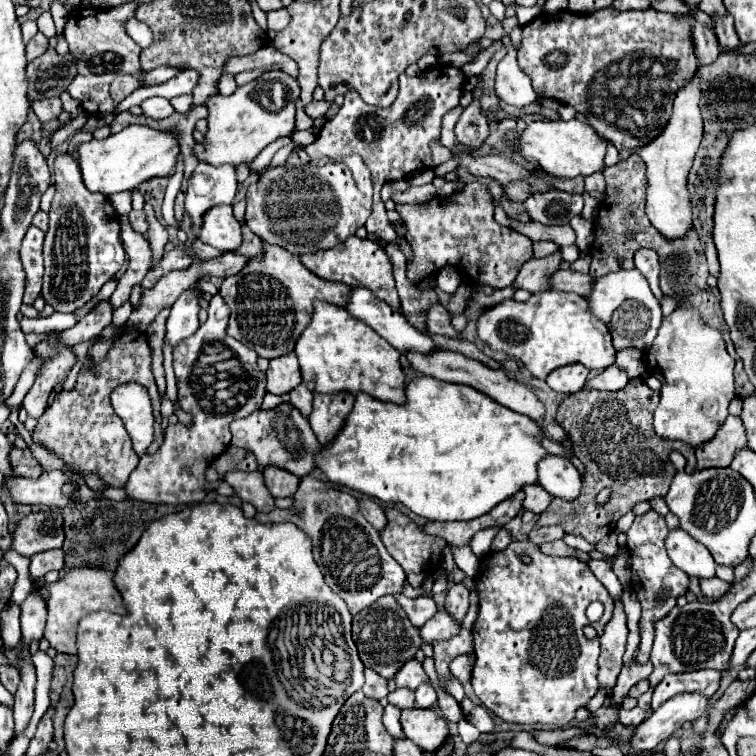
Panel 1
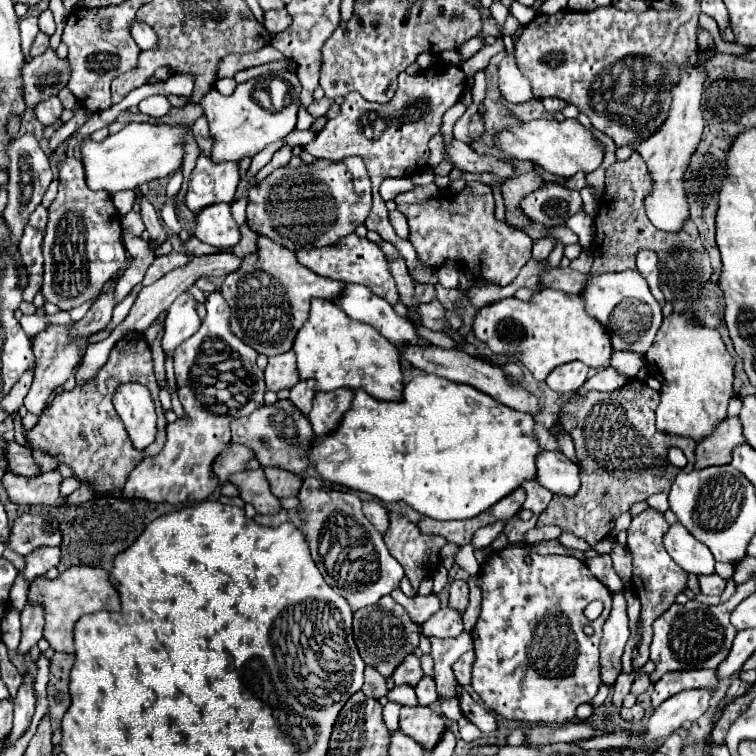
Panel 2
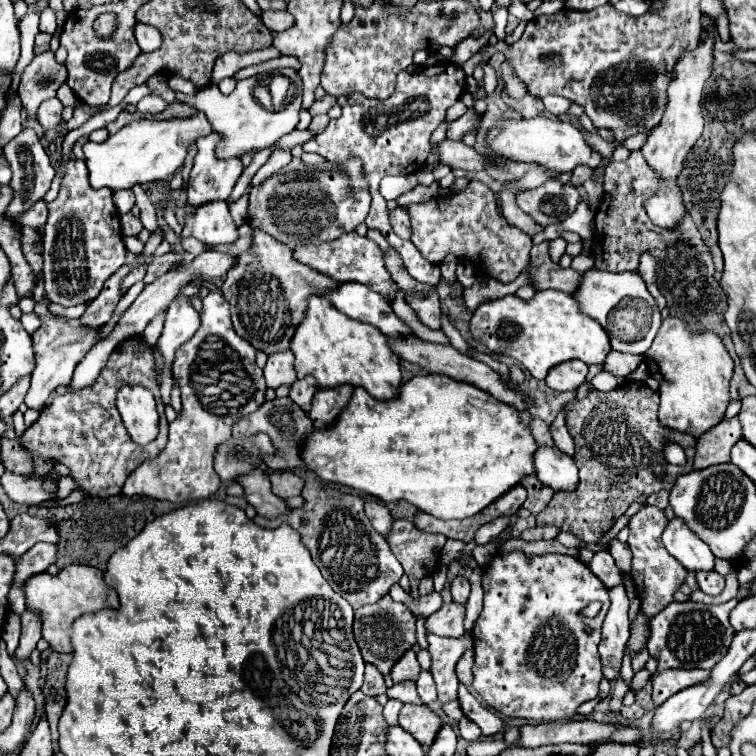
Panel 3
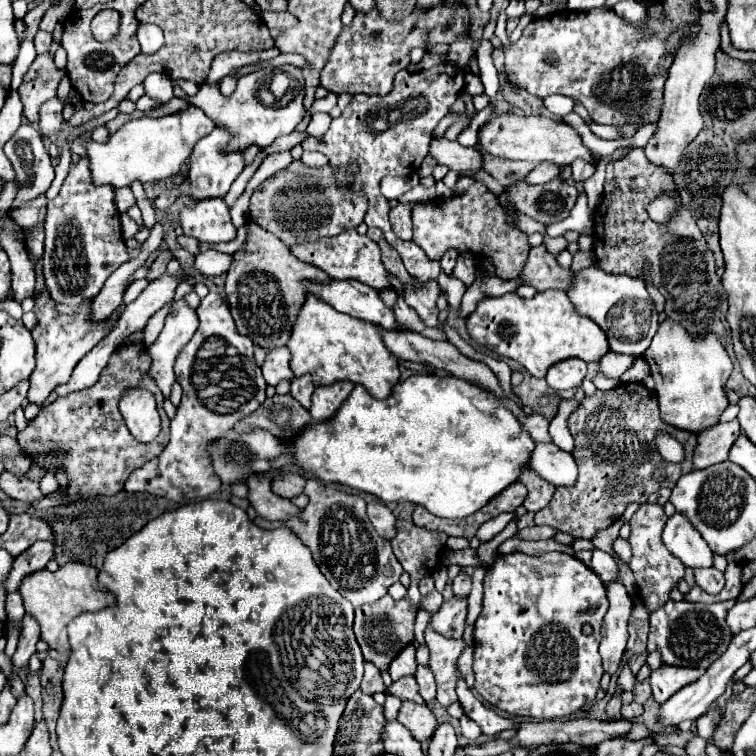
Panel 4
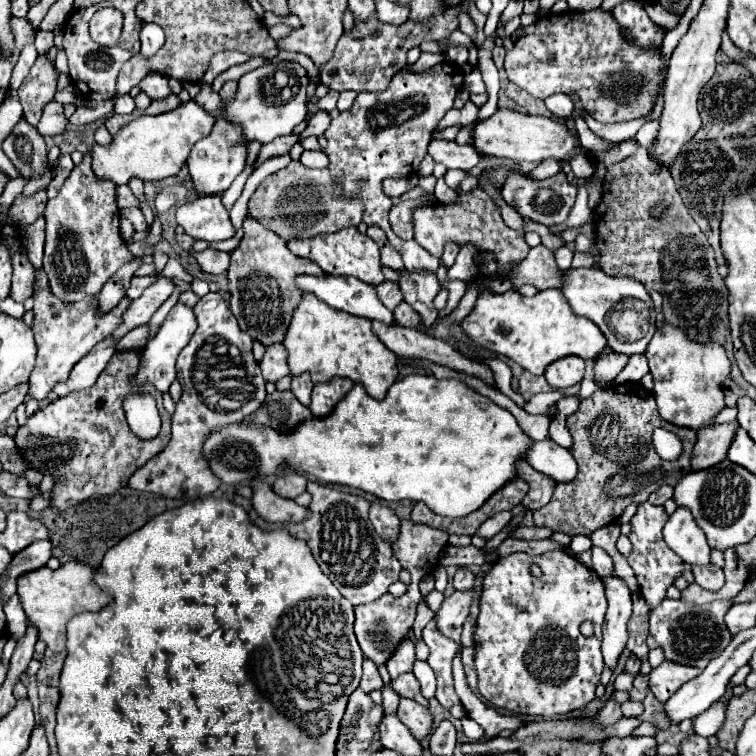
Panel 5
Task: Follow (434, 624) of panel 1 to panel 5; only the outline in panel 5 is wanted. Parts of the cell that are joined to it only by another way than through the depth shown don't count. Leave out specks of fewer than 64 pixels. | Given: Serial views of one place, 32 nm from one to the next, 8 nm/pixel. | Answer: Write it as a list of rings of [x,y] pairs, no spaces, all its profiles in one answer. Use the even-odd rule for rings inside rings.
[[[470,588],[468,592],[454,592],[444,600],[440,610],[436,612],[438,628],[444,636],[448,636],[454,642],[460,642],[460,632],[466,616],[470,614],[470,606],[476,598],[476,590]]]

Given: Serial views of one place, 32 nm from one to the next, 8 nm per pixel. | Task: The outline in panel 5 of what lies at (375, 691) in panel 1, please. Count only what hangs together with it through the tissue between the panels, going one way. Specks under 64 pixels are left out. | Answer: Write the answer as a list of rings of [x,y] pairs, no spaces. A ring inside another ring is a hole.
[[[364,660],[364,664],[362,664],[362,670],[364,670],[364,674],[362,674],[362,680],[360,680],[360,688],[364,690],[364,692],[372,692],[372,690],[376,690],[376,688],[382,688],[382,678],[380,678],[380,674],[378,674],[378,668],[376,668],[376,664],[372,664],[372,660]]]

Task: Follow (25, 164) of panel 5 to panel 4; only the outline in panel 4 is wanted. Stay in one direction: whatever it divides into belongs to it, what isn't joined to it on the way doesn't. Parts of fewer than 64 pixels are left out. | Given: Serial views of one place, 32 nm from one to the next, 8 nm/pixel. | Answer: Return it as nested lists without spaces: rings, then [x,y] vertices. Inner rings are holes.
[[[26,122],[20,124],[16,134],[4,144],[4,154],[16,170],[16,180],[22,184],[12,208],[22,206],[48,190],[48,184],[54,180],[54,168],[42,136],[34,126]]]

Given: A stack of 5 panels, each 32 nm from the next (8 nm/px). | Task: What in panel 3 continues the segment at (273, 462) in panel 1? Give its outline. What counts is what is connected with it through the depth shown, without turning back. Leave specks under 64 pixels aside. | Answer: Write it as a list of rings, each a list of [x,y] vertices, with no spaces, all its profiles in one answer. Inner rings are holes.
[[[274,398],[274,400],[266,400],[256,412],[244,416],[242,420],[238,420],[234,426],[232,426],[232,434],[238,436],[238,438],[244,438],[244,436],[250,436],[250,434],[256,434],[256,432],[266,432],[272,442],[276,444],[278,452],[276,456],[266,456],[264,462],[268,464],[268,468],[272,470],[294,470],[298,466],[302,466],[302,460],[298,456],[298,450],[300,450],[300,440],[304,440],[304,436],[312,430],[312,420],[306,412],[302,412],[302,408],[298,404],[294,404],[294,400],[290,398]]]

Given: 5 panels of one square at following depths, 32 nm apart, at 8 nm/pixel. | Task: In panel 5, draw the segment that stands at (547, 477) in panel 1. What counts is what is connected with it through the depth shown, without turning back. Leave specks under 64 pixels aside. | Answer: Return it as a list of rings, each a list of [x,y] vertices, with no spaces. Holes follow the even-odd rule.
[[[552,438],[542,442],[532,442],[526,460],[538,472],[550,476],[554,482],[570,482],[576,476],[576,460],[570,450],[558,446]]]

